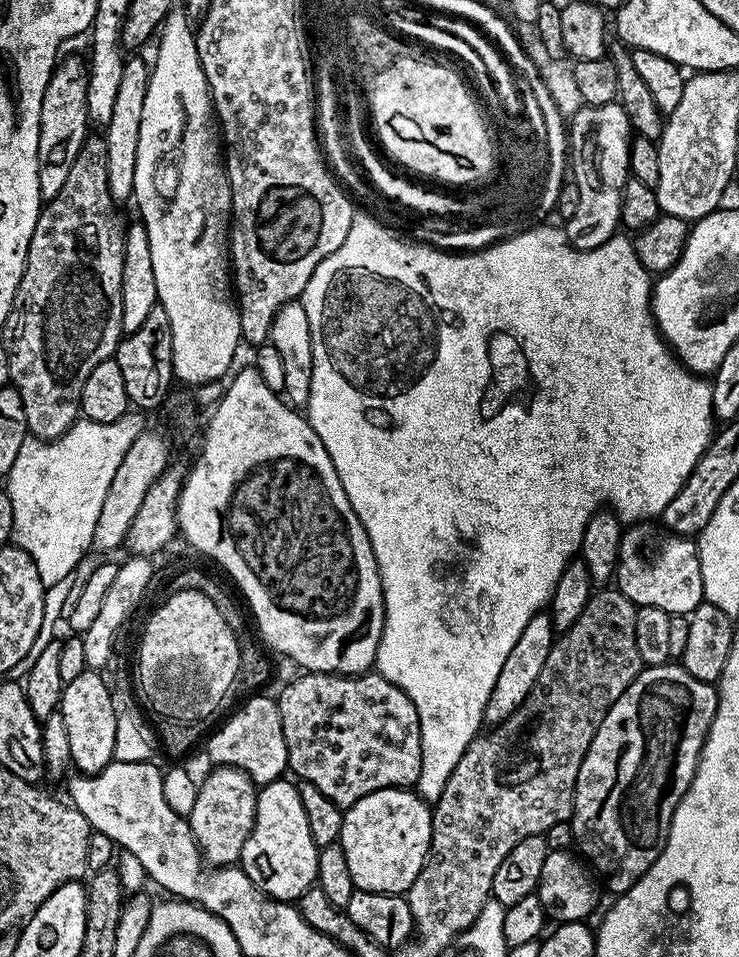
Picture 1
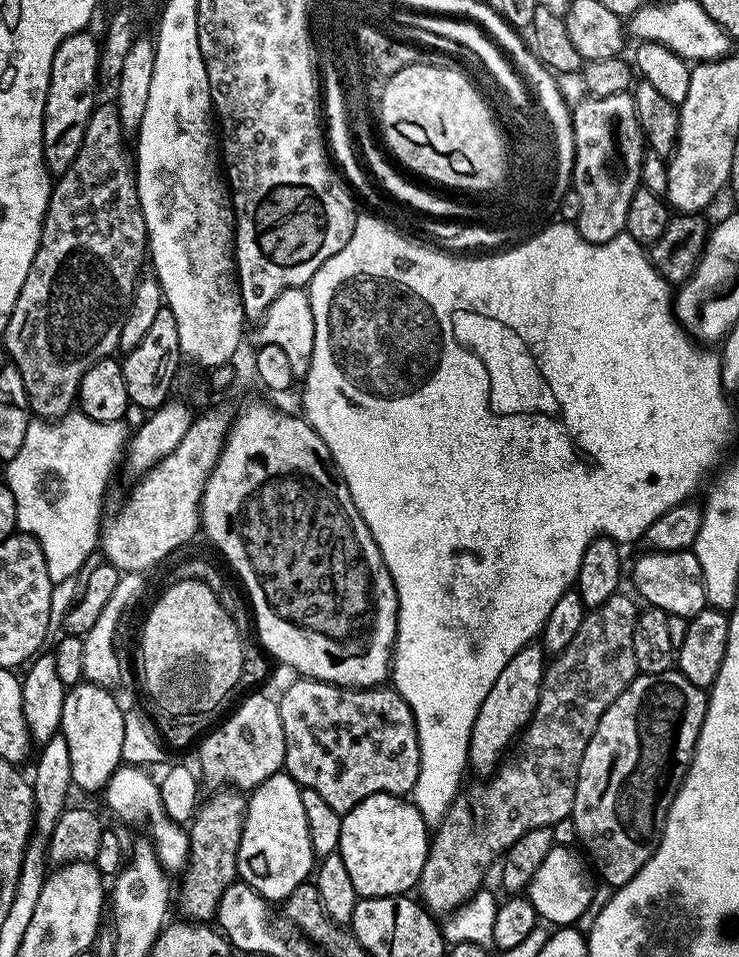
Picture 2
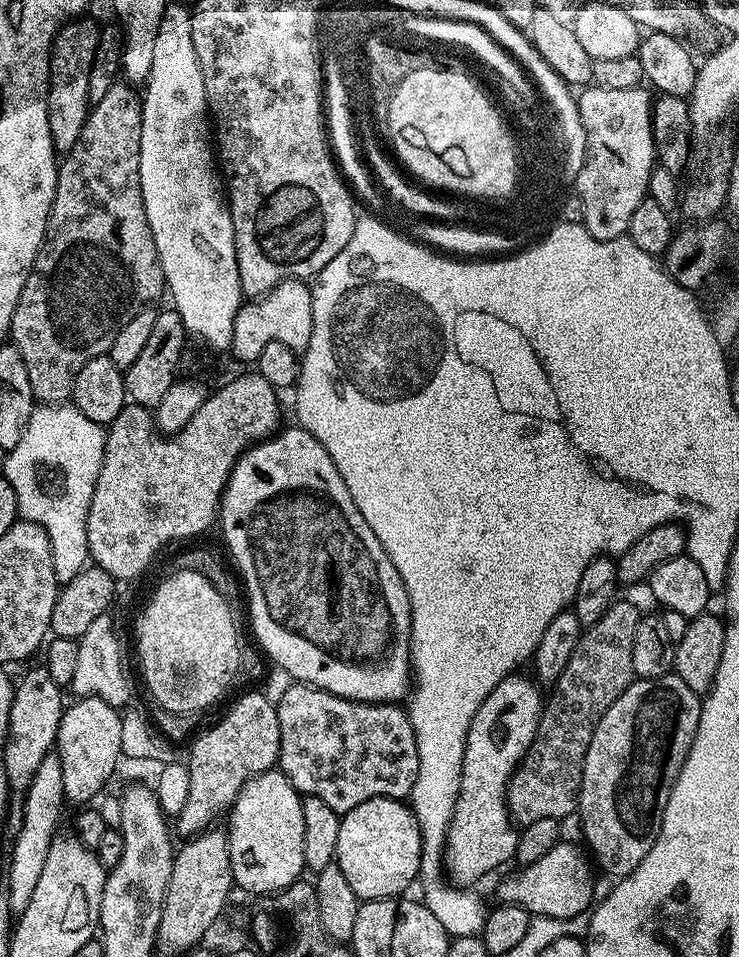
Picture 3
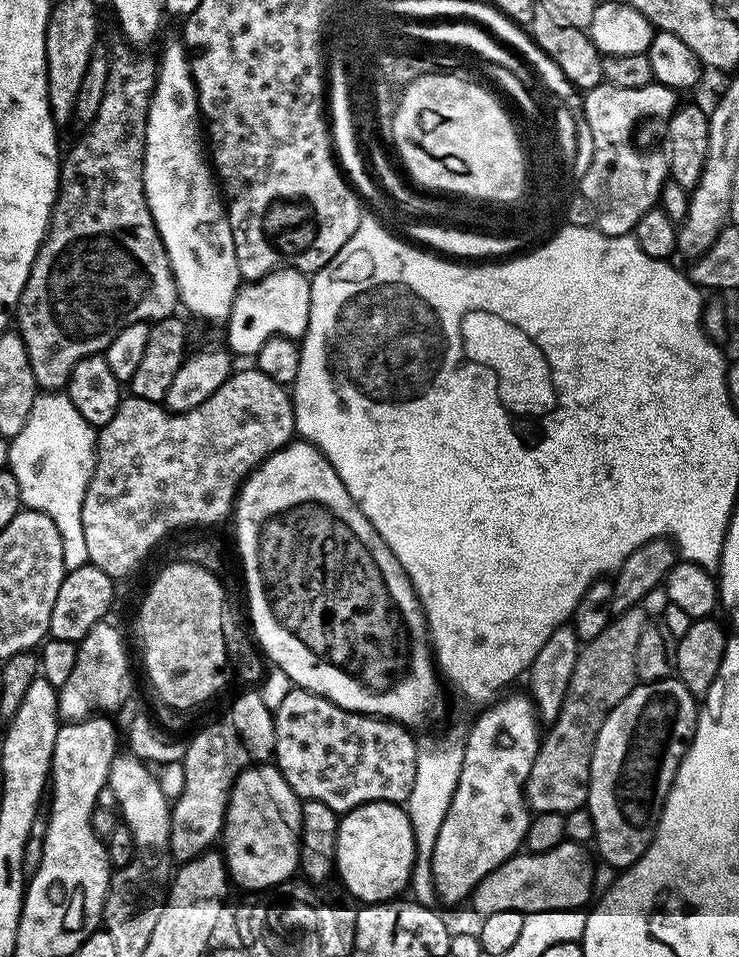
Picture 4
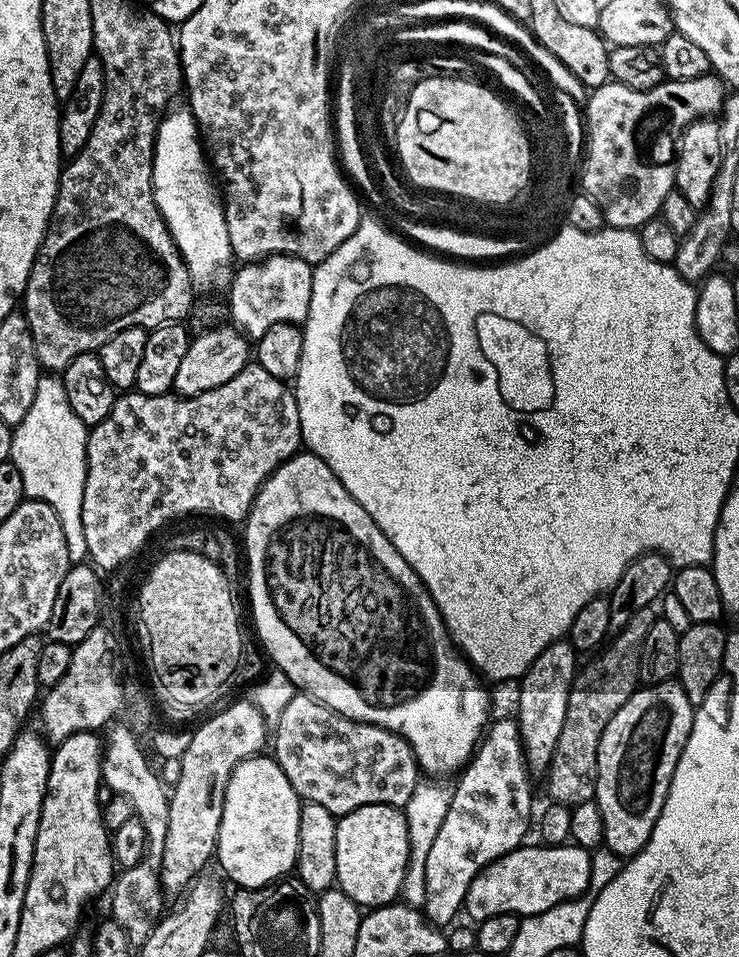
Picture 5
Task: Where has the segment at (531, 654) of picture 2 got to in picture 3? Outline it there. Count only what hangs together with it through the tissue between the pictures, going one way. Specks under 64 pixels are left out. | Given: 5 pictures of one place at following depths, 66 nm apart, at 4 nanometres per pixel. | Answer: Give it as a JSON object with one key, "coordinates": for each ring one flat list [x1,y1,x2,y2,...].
{"coordinates":[[520,675,502,678,486,694,466,734,458,802,450,818,443,865,460,886,475,885,472,884,475,880,502,867,516,855,518,828,508,815,508,783,528,753,528,747,536,741,542,711,542,692,540,696,537,681]]}

